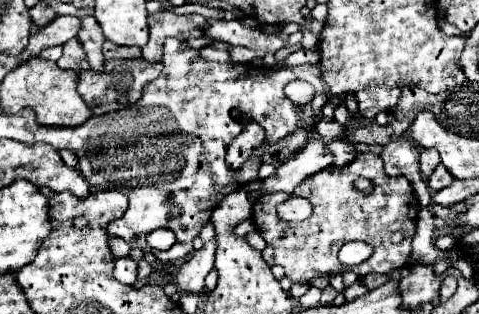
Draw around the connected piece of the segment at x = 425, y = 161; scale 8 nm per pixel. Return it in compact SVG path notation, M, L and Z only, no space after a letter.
M423 149L423 151L421 151L421 159L419 159L423 177L431 175L431 173L433 173L433 169L437 167L437 163L439 163L439 161L441 161L441 159L439 159L439 153L437 153L435 149Z

